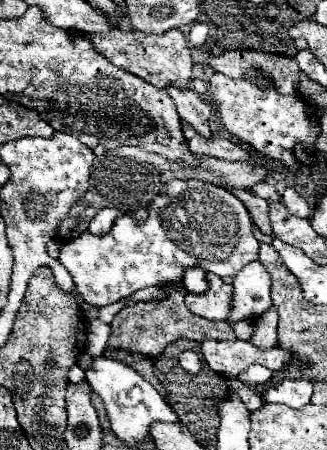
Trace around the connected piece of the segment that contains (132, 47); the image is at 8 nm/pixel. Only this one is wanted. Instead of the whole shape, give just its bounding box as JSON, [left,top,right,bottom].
[69,28,191,90]

